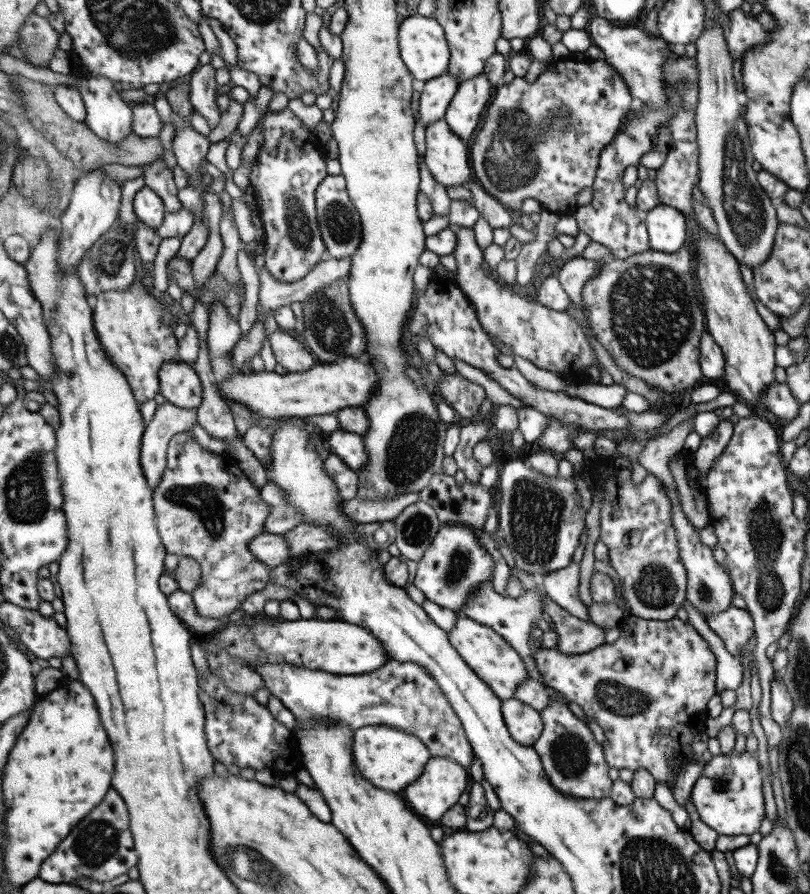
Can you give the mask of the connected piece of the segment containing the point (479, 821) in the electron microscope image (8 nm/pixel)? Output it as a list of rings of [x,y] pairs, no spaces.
[[[472,782],[468,791],[468,801],[464,805],[465,824],[463,830],[481,832],[492,827],[494,811],[487,807],[483,788],[479,783]]]

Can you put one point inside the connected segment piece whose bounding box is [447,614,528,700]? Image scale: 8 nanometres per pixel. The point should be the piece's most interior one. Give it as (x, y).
(486, 653)

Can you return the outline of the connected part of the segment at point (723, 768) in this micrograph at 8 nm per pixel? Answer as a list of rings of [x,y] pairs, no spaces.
[[[745,750],[713,755],[693,783],[689,799],[698,812],[699,820],[717,835],[745,834],[750,837],[757,833],[765,810],[761,795],[761,769],[756,757]]]

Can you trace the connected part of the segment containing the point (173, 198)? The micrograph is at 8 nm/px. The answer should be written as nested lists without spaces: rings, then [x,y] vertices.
[[[164,159],[143,165],[141,176],[145,179],[146,185],[155,190],[164,200],[167,212],[181,210],[181,206],[184,204],[177,198],[180,188],[174,179],[174,169],[169,168]]]

